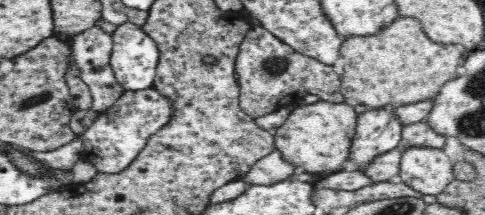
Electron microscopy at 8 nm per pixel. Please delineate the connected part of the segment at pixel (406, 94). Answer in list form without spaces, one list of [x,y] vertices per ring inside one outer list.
[[[399,16],[373,36],[349,37],[343,41],[340,50],[344,58],[341,94],[371,110],[435,98],[441,86],[459,76],[463,51],[456,44],[433,42],[417,19]]]

